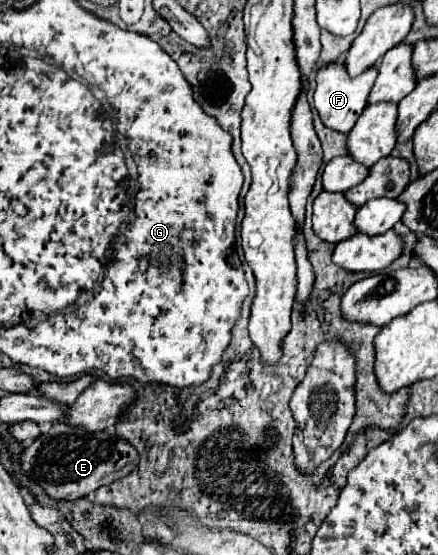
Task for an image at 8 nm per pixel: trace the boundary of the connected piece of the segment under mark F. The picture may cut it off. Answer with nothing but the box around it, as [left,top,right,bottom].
[315,65,377,133]

